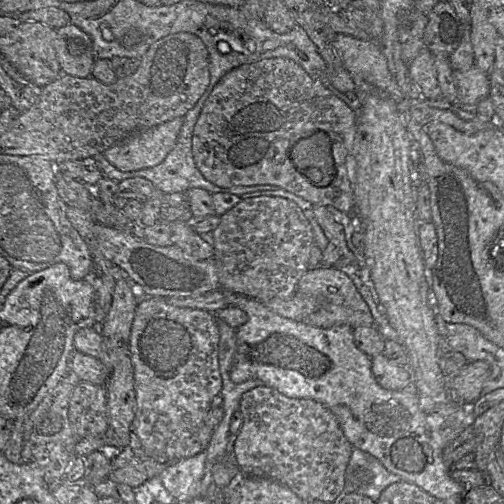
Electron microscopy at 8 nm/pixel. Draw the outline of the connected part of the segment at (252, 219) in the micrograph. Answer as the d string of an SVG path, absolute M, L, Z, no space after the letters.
M262 195L241 199L219 218L219 223L212 233L213 260L221 289L261 302L273 298L289 299L295 293L299 279L309 269L313 244L312 226L302 209L291 200L279 196Z

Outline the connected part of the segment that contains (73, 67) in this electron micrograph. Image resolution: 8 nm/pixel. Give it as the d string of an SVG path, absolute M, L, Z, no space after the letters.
M72 23L55 30L54 48L62 74L91 76L96 60L92 38Z

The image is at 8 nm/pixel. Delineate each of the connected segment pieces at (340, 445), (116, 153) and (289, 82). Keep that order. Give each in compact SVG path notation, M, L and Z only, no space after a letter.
M262 385L243 394L238 411L243 416L243 423L234 440L233 451L242 474L277 481L309 503L315 500L333 503L336 500L344 488L345 471L353 446L326 406L313 399L290 398Z
M176 117L152 128L136 131L108 148L104 155L125 172L151 168L161 163L177 141L184 117Z
M271 58L241 65L228 71L219 79L205 100L195 123L192 134L192 155L196 167L204 178L219 187L272 185L285 189L314 206L332 206L341 212L352 214L354 195L351 174L353 174L352 155L355 135L356 114L345 101L334 95L320 80L313 79L294 61L286 58Z

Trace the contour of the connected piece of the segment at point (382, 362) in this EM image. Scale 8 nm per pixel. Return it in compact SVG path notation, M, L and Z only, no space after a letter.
M383 353L371 357L372 373L378 384L386 389L401 391L411 382L411 370L408 366L393 364Z

